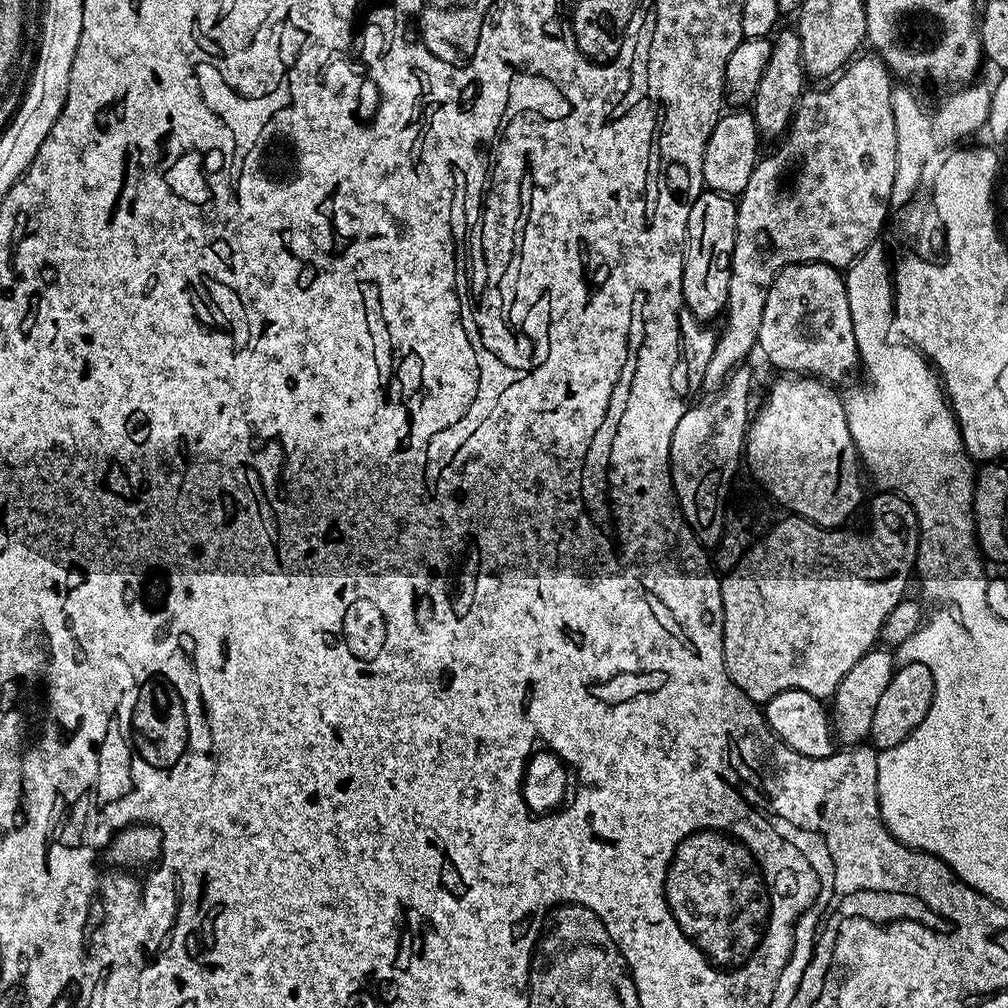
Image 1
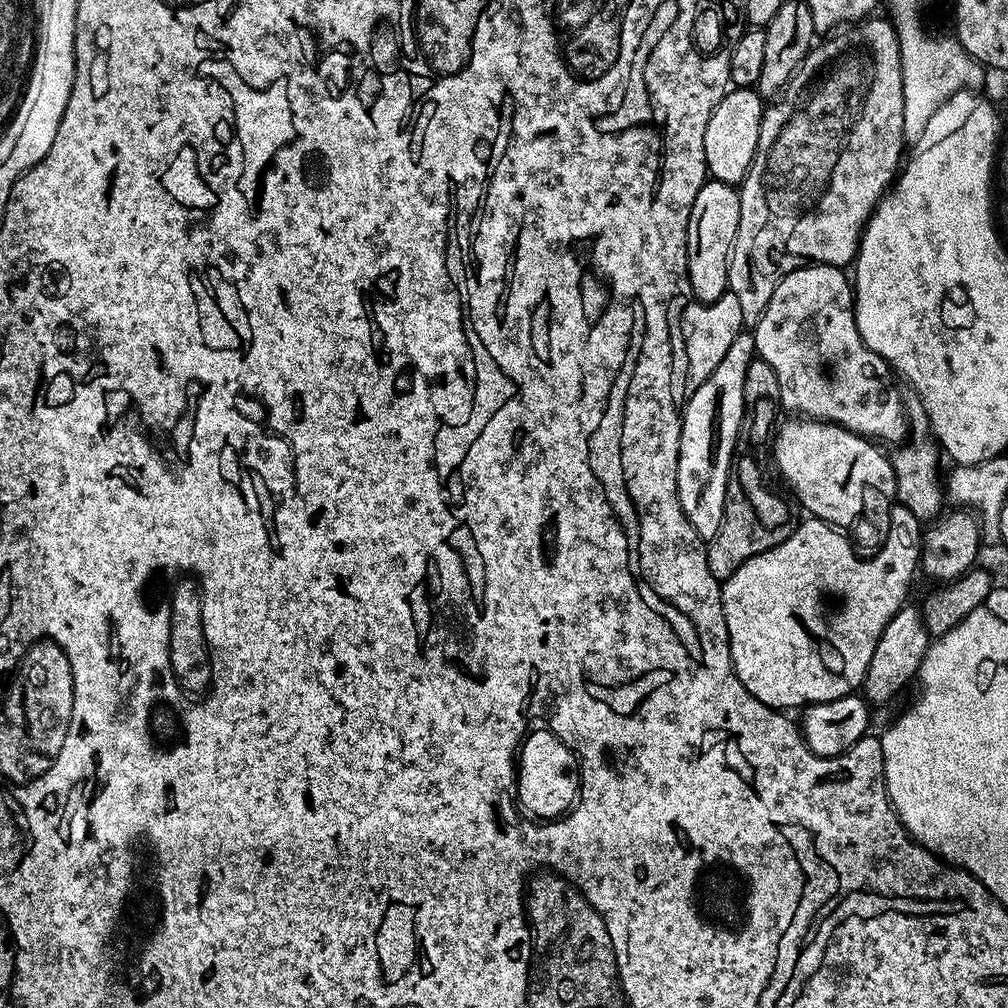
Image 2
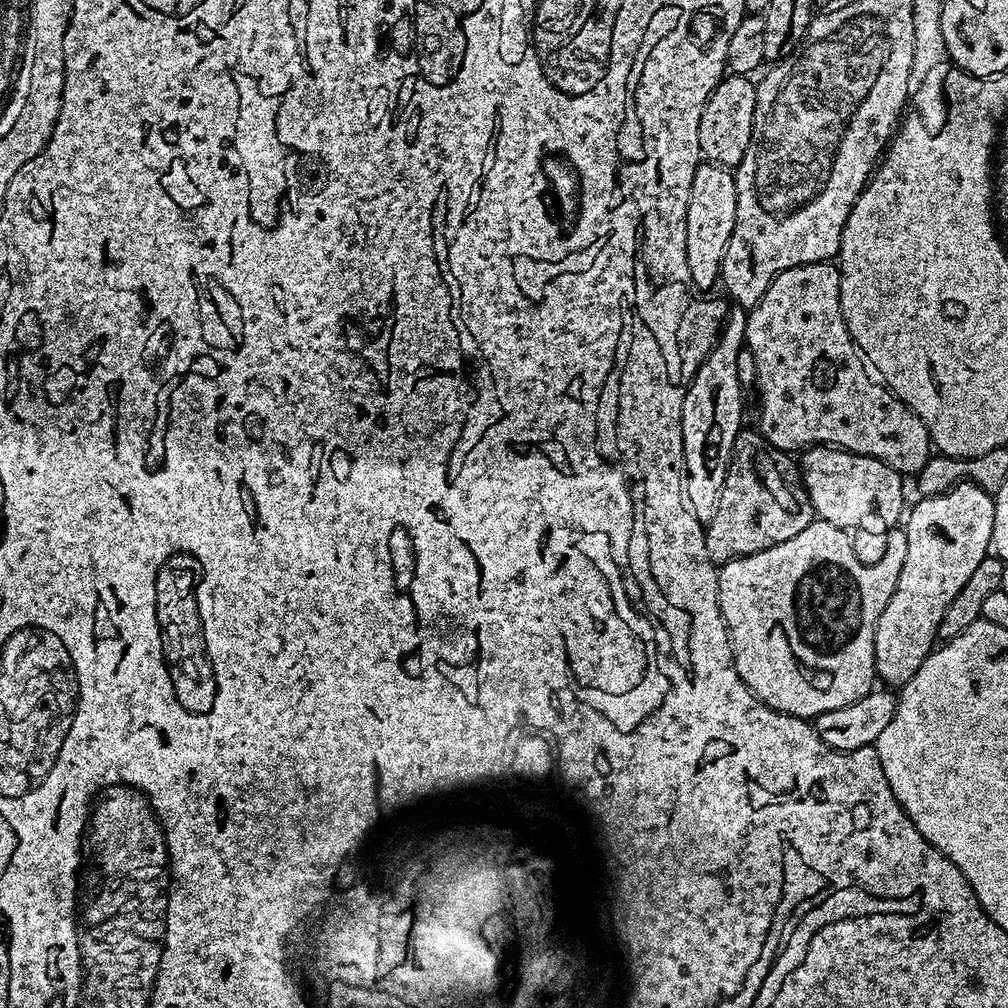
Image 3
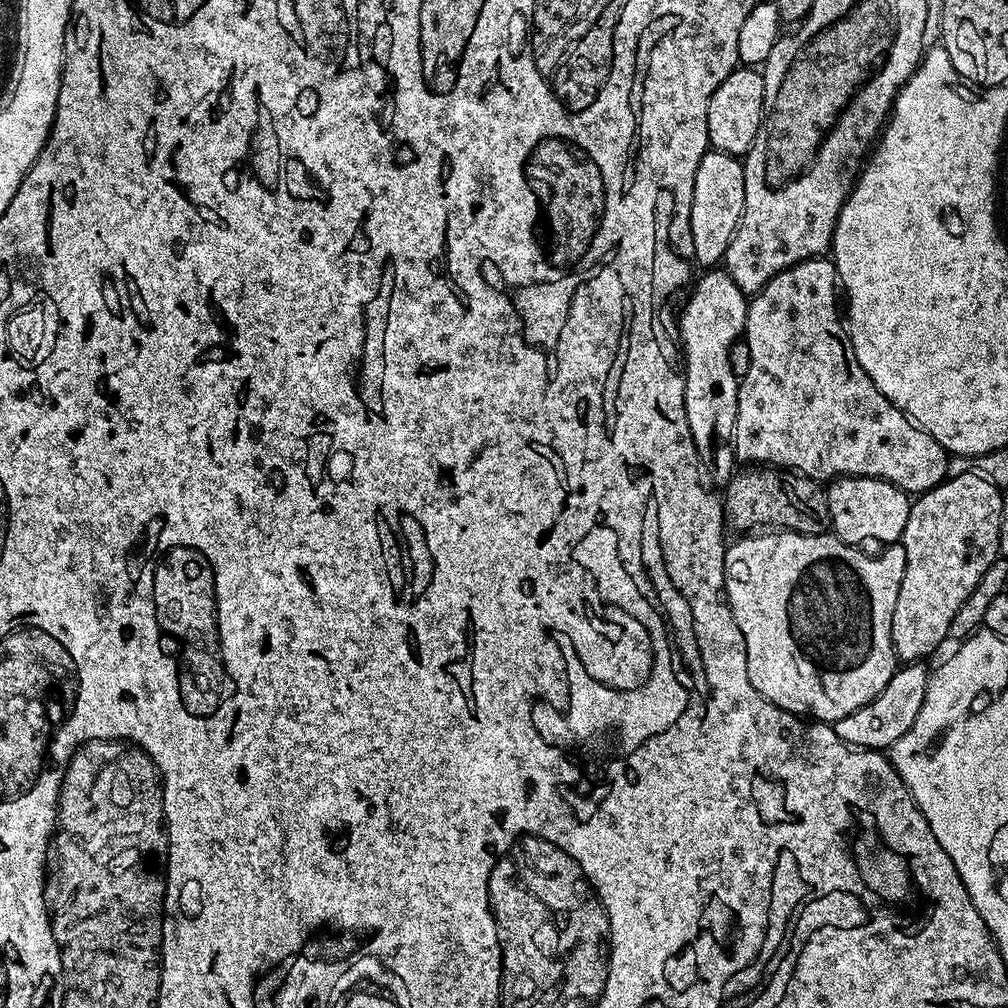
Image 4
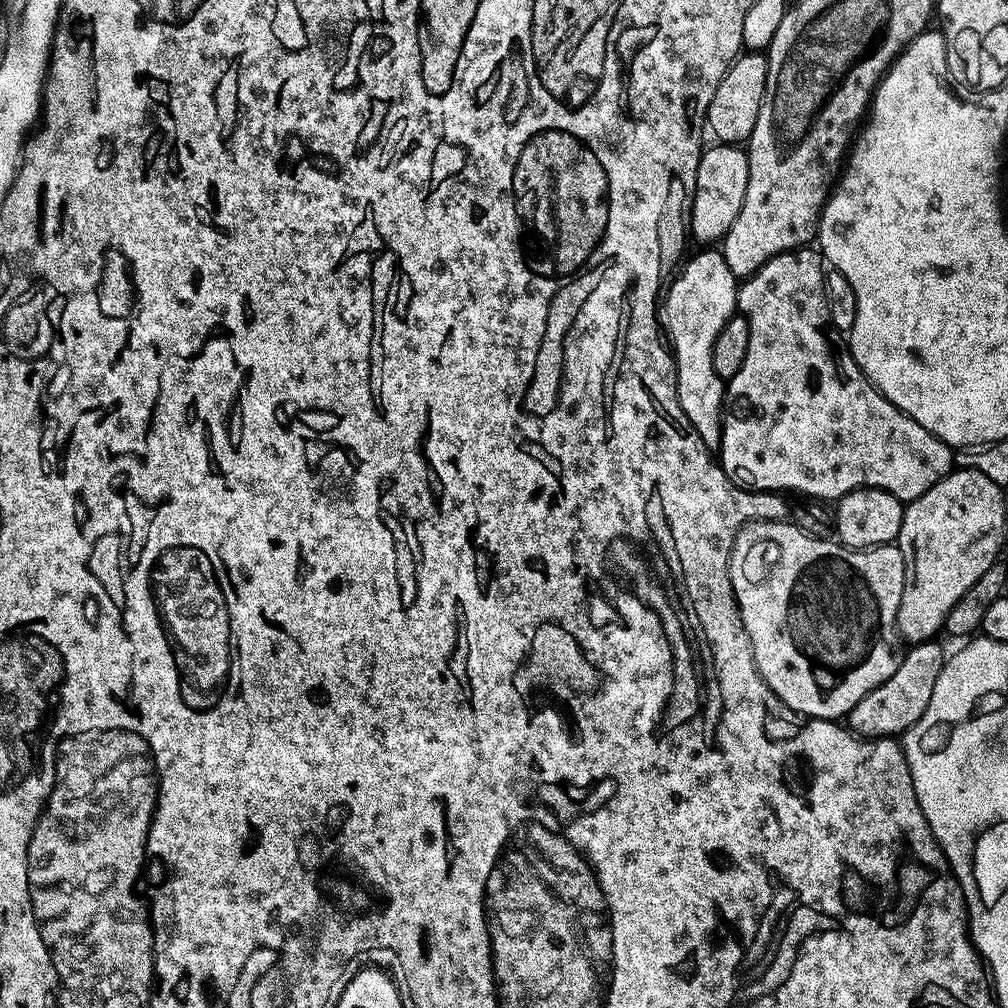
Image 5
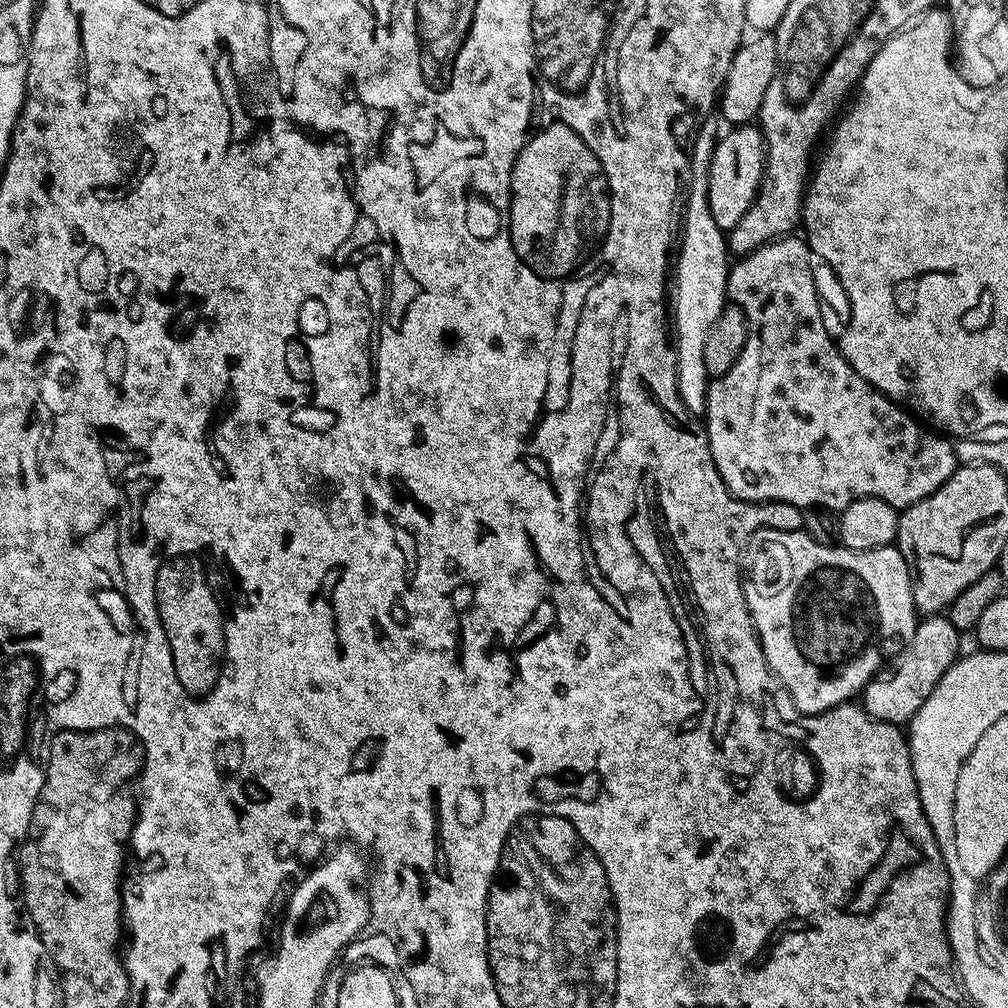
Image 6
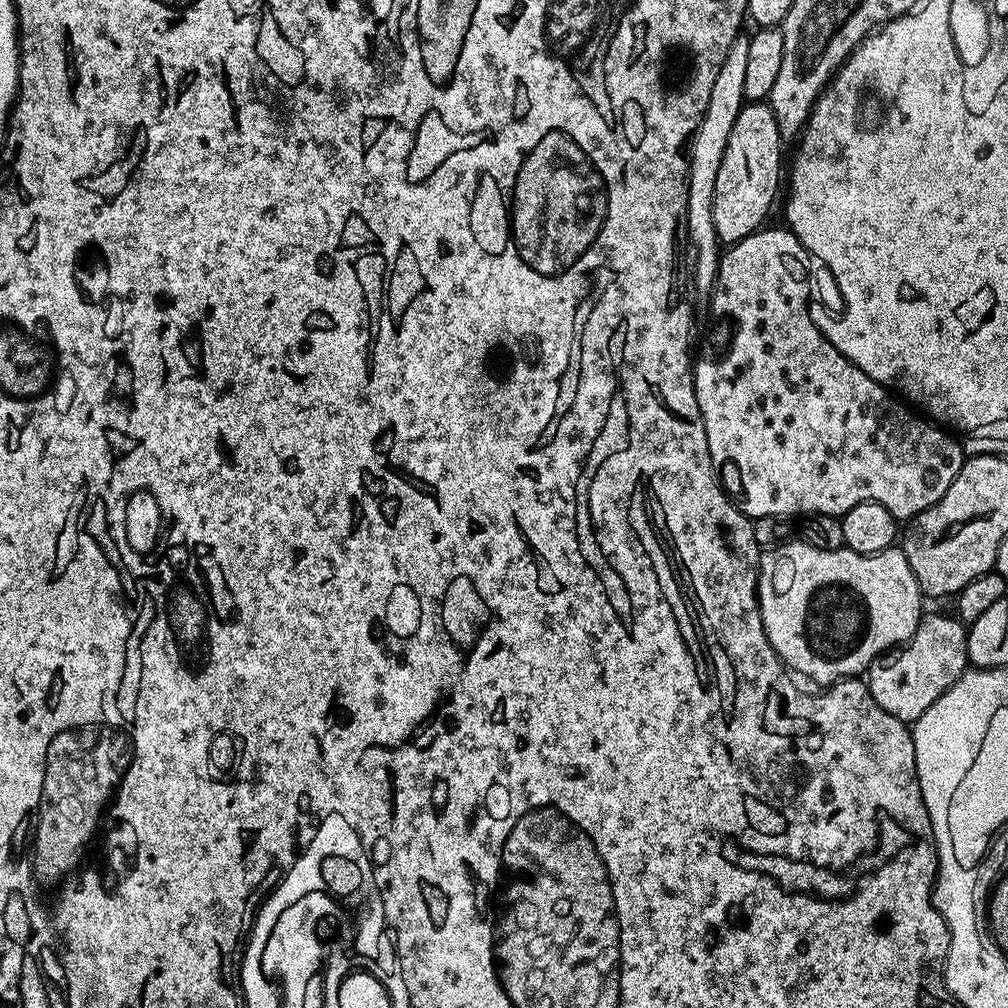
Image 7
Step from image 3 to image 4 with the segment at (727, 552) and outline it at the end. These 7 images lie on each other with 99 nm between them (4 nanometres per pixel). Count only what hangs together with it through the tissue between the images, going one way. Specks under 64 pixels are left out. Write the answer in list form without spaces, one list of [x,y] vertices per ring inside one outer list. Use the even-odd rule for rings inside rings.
[[[748,466],[743,470],[733,475],[722,492],[724,518],[729,529],[737,528],[737,533],[748,534],[769,528],[800,532],[804,536],[822,536],[831,529],[828,494],[817,481],[771,466]]]

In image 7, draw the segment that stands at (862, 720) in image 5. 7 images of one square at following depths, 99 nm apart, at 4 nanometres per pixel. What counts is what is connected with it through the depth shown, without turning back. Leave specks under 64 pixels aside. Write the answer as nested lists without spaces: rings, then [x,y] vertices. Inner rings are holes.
[[[924,614],[916,633],[899,651],[877,656],[868,667],[868,693],[878,706],[882,706],[885,716],[893,716],[902,722],[915,722],[930,710],[930,706],[934,706],[934,702],[938,702],[938,698],[942,698],[946,689],[962,679],[968,667],[968,628],[952,614]]]

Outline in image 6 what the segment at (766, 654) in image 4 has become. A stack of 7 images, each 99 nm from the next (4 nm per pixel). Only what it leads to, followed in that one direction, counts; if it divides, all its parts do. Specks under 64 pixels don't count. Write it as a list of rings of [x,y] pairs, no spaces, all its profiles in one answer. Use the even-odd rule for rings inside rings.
[[[757,527],[751,533],[746,549],[746,571],[742,576],[744,597],[752,615],[752,624],[756,628],[756,635],[760,638],[760,645],[768,667],[772,669],[773,676],[783,684],[790,694],[796,711],[800,714],[822,714],[831,708],[838,708],[849,703],[851,696],[859,697],[865,686],[881,671],[887,656],[899,657],[904,651],[906,642],[914,638],[914,630],[918,623],[918,613],[912,597],[912,574],[908,571],[908,562],[900,553],[899,547],[875,548],[865,552],[855,552],[843,546],[820,544],[809,536],[807,531],[787,532],[784,528]]]

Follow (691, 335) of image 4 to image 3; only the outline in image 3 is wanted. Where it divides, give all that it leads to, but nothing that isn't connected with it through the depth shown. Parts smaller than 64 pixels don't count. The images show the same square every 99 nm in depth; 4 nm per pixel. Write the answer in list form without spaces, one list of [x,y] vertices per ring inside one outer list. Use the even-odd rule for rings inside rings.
[[[736,306],[729,311],[719,340],[712,353],[702,362],[700,369],[687,387],[682,401],[682,438],[684,439],[684,471],[688,505],[700,523],[711,524],[718,514],[718,498],[722,494],[728,463],[740,424],[740,392],[742,393],[742,367],[740,351],[746,348],[744,331],[748,325],[745,309]]]

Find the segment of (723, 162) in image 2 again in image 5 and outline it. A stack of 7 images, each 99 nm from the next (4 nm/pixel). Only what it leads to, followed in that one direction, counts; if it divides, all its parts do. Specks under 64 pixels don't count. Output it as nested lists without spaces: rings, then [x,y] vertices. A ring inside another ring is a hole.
[[[760,50],[745,51],[724,69],[722,82],[718,82],[718,90],[714,90],[714,98],[708,107],[706,121],[707,131],[713,132],[719,143],[740,146],[751,136],[754,122],[758,122],[758,114],[762,110],[767,77],[768,57]]]

